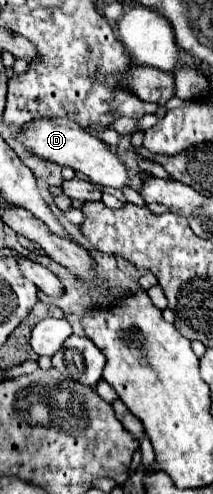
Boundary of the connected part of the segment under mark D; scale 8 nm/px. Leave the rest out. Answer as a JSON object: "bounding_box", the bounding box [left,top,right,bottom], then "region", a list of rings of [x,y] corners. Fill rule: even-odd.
{"bounding_box":[17,119,129,187],"region":[[[33,119],[31,123],[27,123],[27,127],[19,129],[17,139],[37,159],[43,159],[61,167],[71,167],[73,171],[81,171],[85,177],[89,177],[97,185],[125,187],[129,183],[125,163],[119,159],[119,155],[111,153],[103,141],[99,141],[93,133],[85,131],[71,119]]]}

